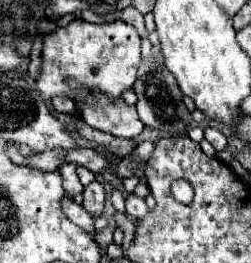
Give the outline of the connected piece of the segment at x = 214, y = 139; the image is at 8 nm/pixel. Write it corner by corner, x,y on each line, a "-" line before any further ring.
206,127
206,129
204,129
204,137
212,143
212,147
214,147
218,153
220,153
220,151
224,151
224,149
226,149
226,145
228,145
228,141
226,141
224,133
220,133
218,129

